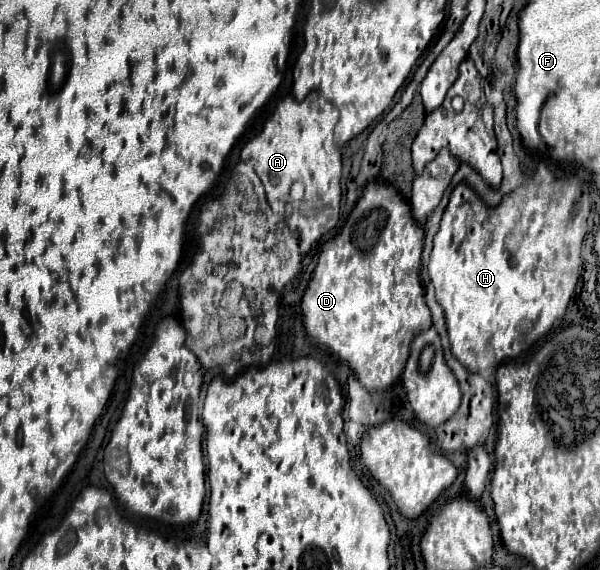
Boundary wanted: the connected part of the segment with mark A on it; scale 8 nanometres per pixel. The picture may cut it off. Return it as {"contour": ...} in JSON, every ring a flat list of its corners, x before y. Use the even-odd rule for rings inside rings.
{"contour":[[315,91,301,103,287,97,277,105,261,135,247,141,241,149,241,161,255,161,257,165,257,175,263,181,271,209,285,221,289,231,299,235,301,253,307,253,311,245,339,221,341,151,333,141,337,121,337,107],[297,183,303,183,299,195,293,193]]}

